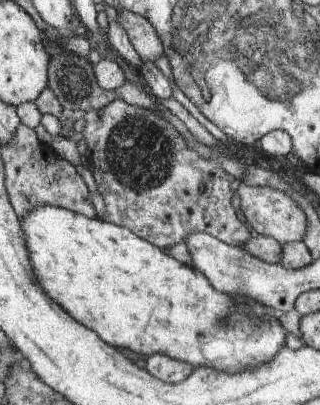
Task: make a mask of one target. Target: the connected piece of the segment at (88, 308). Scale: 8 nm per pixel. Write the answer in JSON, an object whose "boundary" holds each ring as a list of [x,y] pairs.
{"boundary":[[[44,205],[39,206],[28,217],[22,219],[23,227],[25,228],[26,243],[29,248],[30,259],[33,260],[34,271],[38,276],[38,282],[50,294],[50,298],[54,298],[54,302],[60,303],[60,306],[74,317],[79,323],[90,330],[96,331],[100,337],[109,343],[110,346],[118,348],[128,348],[136,354],[150,356],[154,353],[166,353],[170,358],[175,358],[187,363],[193,367],[209,366],[219,371],[227,373],[241,373],[246,369],[257,369],[257,366],[269,364],[276,357],[276,354],[284,348],[286,332],[282,323],[277,317],[268,317],[267,315],[256,314],[254,310],[246,310],[241,302],[234,300],[232,296],[226,293],[219,292],[194,266],[188,266],[181,263],[178,259],[166,254],[161,247],[154,246],[139,235],[135,235],[133,231],[126,227],[118,226],[117,224],[104,221],[98,218],[88,218],[86,215],[74,212],[73,210],[65,209],[64,207]]]}

